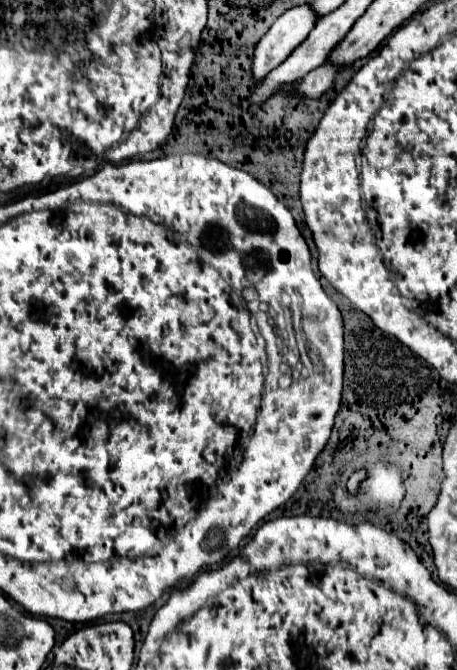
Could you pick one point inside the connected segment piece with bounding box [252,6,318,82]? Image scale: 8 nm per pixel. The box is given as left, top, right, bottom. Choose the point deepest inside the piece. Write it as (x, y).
(292, 27)

